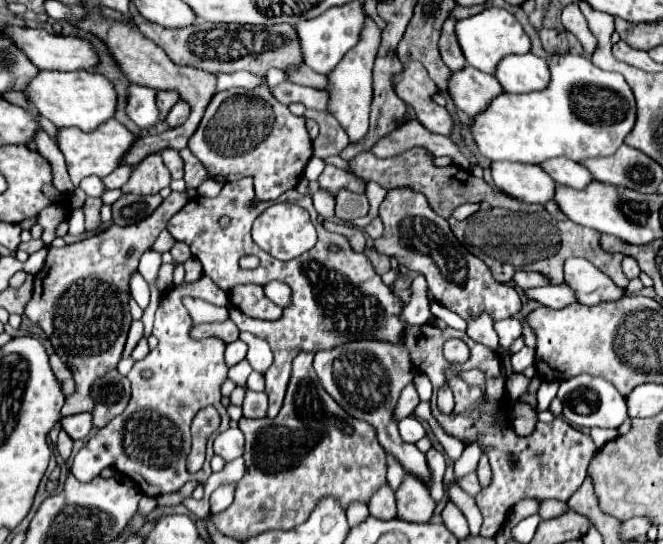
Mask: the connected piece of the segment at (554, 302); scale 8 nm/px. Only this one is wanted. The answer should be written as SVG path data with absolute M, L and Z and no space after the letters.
M545 285L545 287L531 287L531 289L525 289L523 291L527 299L531 301L537 301L541 305L547 305L547 307L565 307L565 305L571 305L575 303L573 299L573 291L567 289L567 285Z

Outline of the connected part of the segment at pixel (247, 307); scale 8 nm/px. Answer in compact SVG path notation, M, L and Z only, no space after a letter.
M237 285L229 291L229 301L253 319L275 321L281 317L283 309L263 295L261 285Z

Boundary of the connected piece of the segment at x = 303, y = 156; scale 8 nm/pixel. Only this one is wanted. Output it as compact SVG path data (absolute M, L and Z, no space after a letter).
M267 83L253 91L219 91L211 99L199 129L189 139L189 149L215 181L253 177L259 201L275 201L285 191L295 189L313 155L305 117L293 115L287 105L275 101Z

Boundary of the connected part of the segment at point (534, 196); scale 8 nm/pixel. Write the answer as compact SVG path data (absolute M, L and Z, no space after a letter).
M495 161L491 163L491 177L499 191L527 203L551 201L555 193L555 181L539 165Z

